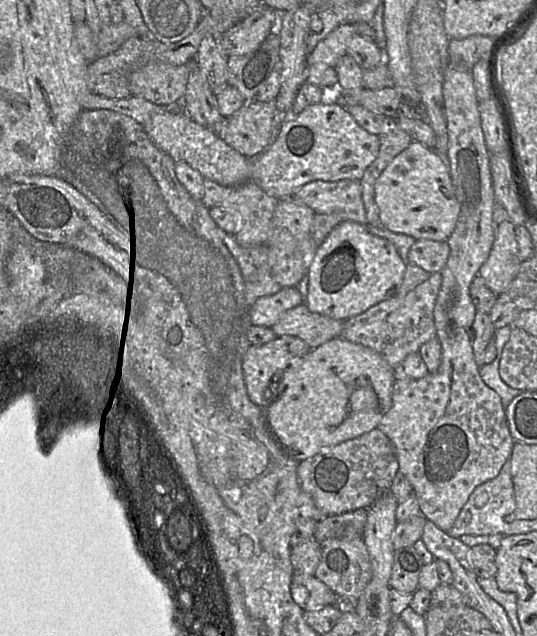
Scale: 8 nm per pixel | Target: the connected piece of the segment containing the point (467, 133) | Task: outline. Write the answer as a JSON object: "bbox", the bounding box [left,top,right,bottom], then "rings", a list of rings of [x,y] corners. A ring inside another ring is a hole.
{"bbox":[377,58,515,532],"rings":[[[450,58],[450,63],[444,74],[443,83],[443,104],[440,105],[443,116],[446,120],[447,128],[447,159],[449,161],[449,170],[451,180],[454,187],[454,196],[460,205],[460,213],[454,231],[447,239],[450,248],[449,257],[445,266],[441,269],[442,283],[435,302],[433,310],[433,318],[435,325],[435,336],[441,344],[441,361],[438,370],[433,374],[427,374],[421,379],[403,379],[395,381],[392,391],[392,406],[389,411],[383,416],[377,428],[381,430],[392,442],[398,462],[398,473],[402,474],[410,483],[413,494],[416,496],[420,515],[423,515],[427,520],[434,523],[442,531],[448,532],[454,521],[456,520],[460,510],[468,500],[471,493],[479,485],[496,477],[506,461],[510,458],[513,446],[515,444],[506,418],[506,406],[502,403],[499,395],[490,388],[481,377],[481,366],[476,363],[473,348],[472,348],[472,324],[477,313],[477,309],[473,304],[470,296],[470,285],[474,278],[478,275],[481,266],[487,261],[491,249],[493,247],[496,231],[493,221],[493,211],[497,202],[494,195],[493,181],[490,166],[490,152],[488,151],[484,133],[481,125],[480,103],[477,95],[476,86],[474,83],[471,70],[466,66],[461,66],[460,63],[453,62]]]}

